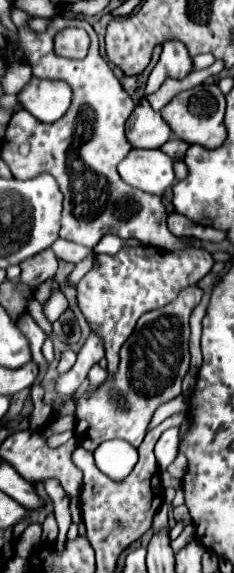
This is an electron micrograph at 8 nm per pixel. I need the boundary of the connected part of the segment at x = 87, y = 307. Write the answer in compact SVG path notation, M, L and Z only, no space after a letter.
M128 247L120 249L116 255L96 255L92 269L80 279L76 285L78 291L78 307L88 321L92 333L102 339L104 353L108 359L108 373L114 375L118 369L118 351L124 341L132 335L136 321L152 311L168 305L176 299L180 289L188 285L196 285L204 275L210 273L214 261L204 249L178 249L178 251L162 251L162 249L144 249L144 247Z

